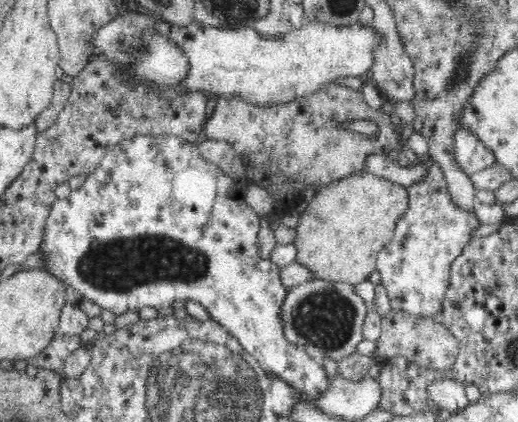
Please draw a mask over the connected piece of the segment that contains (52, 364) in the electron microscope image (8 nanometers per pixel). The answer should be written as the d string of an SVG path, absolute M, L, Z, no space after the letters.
M58 333L49 346L26 360L27 363L31 363L37 368L45 367L45 369L55 371L57 375L64 377L63 366L65 359L80 345L80 336L67 336Z

